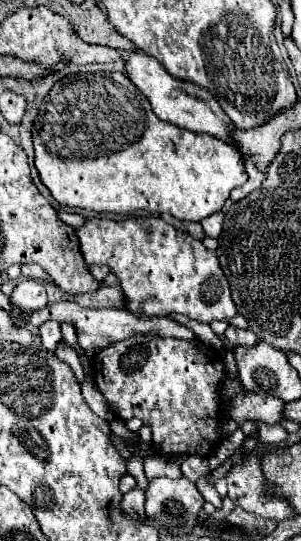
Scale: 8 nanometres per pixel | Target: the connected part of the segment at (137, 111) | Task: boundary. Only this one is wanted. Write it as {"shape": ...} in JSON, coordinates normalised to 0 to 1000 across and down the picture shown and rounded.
{"shape":[[[286,133],[193,148],[126,200],[106,259],[120,281],[113,307],[173,366],[206,381],[312,392],[565,392],[591,407],[664,410],[731,392],[771,348],[811,340],[824,329],[811,292],[771,266],[678,244],[638,244],[538,226],[505,207],[485,177],[452,166],[405,133]]]}

